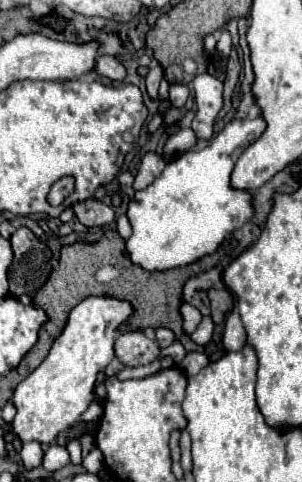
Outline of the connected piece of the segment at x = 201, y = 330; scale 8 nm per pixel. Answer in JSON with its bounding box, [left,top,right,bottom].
[191,317,213,345]

